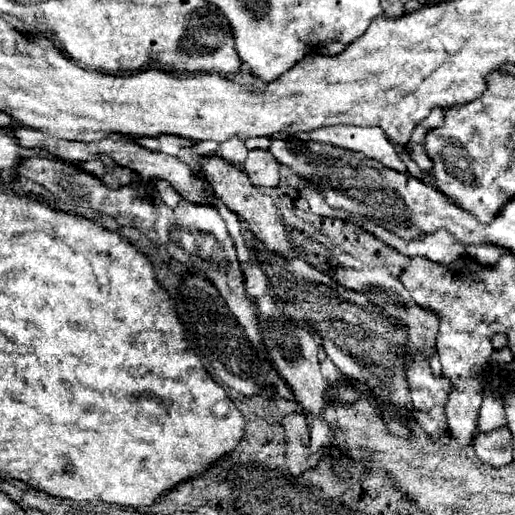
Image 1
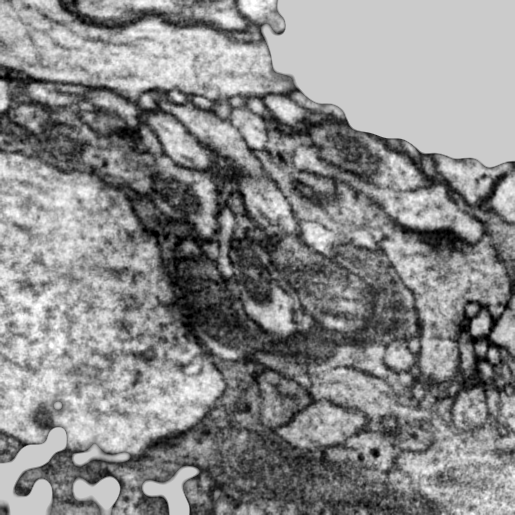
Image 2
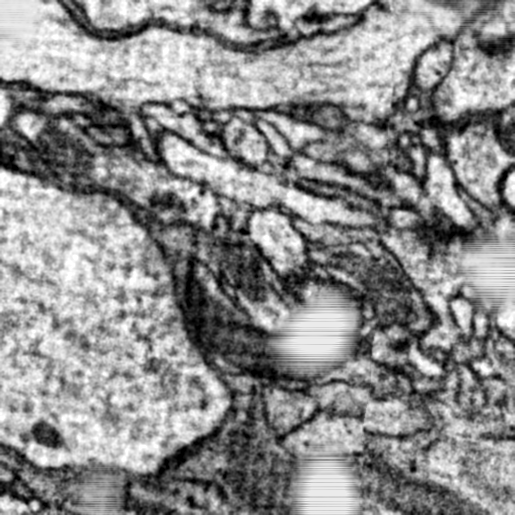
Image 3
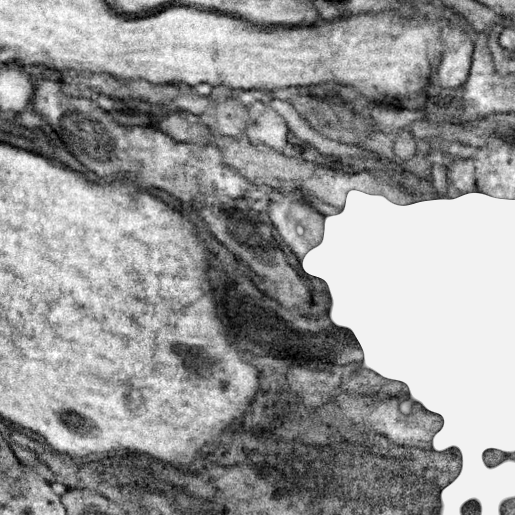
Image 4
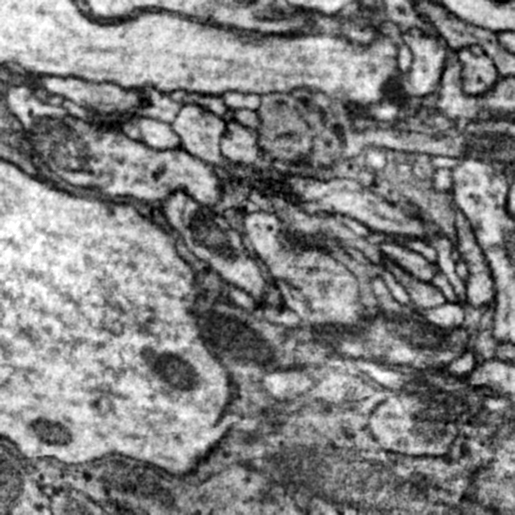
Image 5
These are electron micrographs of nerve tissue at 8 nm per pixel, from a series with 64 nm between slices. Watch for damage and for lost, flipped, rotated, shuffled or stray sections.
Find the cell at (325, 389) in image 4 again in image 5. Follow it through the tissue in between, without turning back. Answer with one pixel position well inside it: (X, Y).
(290, 384)

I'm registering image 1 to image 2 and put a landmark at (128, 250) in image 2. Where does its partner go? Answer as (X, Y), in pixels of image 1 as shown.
(148, 298)

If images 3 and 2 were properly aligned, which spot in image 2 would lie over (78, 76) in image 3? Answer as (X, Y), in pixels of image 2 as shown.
(78, 63)

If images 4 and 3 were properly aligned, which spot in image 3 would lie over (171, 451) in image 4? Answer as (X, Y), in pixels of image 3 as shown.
(149, 469)

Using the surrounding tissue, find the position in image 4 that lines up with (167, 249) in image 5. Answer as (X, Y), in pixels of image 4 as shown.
(197, 242)

